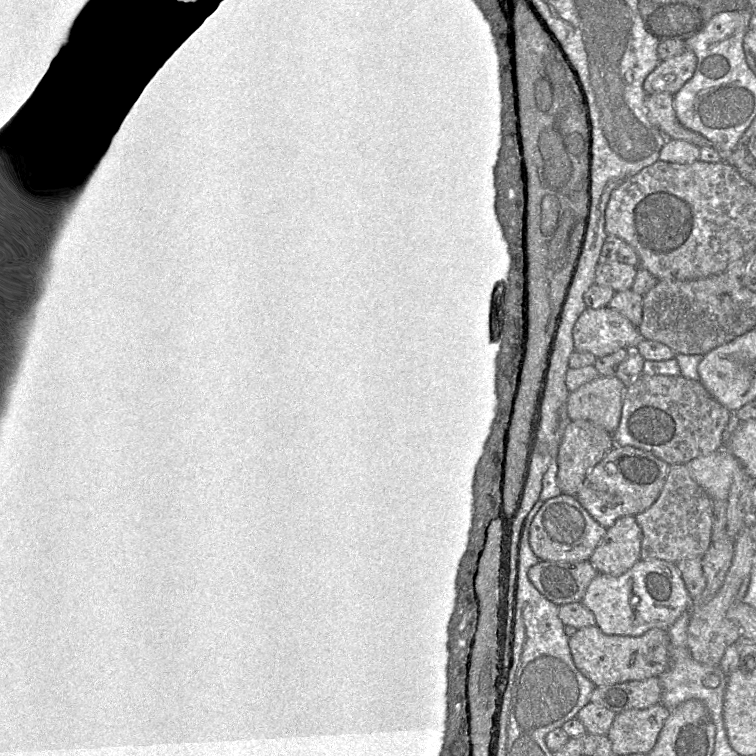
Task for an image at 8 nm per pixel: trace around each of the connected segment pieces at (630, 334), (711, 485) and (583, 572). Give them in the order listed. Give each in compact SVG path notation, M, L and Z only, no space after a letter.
M605 306L597 309L586 308L577 319L573 331L575 350L602 357L619 349L633 349L642 339L638 328L617 310Z
M727 449L695 458L686 466L691 477L711 499L728 500L737 472L743 470L739 460Z
M539 561L528 571L532 585L557 606L581 602L589 584L597 575L598 571L589 561Z

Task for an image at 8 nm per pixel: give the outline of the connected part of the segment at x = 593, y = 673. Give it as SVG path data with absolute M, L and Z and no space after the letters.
M598 626L578 629L569 637L573 661L595 686L659 677L671 666L668 629L653 628L640 636L607 635Z

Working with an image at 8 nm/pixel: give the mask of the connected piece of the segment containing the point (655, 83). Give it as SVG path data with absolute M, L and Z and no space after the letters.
M685 49L680 55L661 60L646 77L645 91L648 94L667 92L675 95L691 79L696 64L696 55L688 49Z

